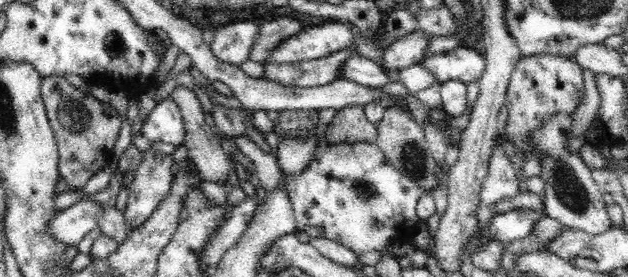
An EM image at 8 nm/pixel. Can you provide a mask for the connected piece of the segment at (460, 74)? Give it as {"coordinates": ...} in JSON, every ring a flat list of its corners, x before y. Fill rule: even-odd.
{"coordinates":[[465,43,451,51,431,55,423,59,421,64,435,74,441,84,449,80,473,83,482,76,485,56,479,48]]}

